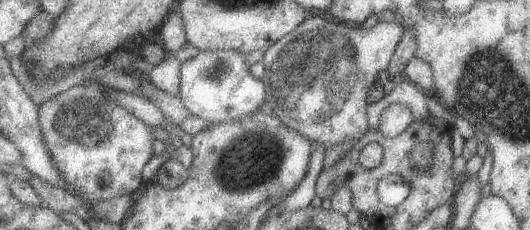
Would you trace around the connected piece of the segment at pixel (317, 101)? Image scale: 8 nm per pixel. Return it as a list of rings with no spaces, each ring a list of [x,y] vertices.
[[[318,16],[308,18],[308,20],[304,20],[304,24],[296,30],[296,32],[292,32],[280,40],[278,44],[272,46],[270,50],[266,51],[264,61],[267,66],[267,73],[264,78],[267,84],[267,92],[268,92],[268,102],[267,105],[270,110],[275,112],[276,114],[281,116],[281,119],[289,124],[292,127],[292,130],[298,130],[298,132],[303,132],[305,137],[310,138],[314,148],[316,146],[324,146],[324,152],[327,151],[328,148],[343,144],[344,141],[350,141],[356,144],[362,136],[366,136],[366,131],[368,128],[368,117],[367,117],[367,107],[370,103],[367,101],[370,90],[373,86],[376,86],[376,78],[378,76],[378,72],[382,72],[387,70],[388,64],[390,64],[390,60],[392,60],[392,55],[394,54],[394,50],[398,46],[402,35],[404,34],[405,26],[400,24],[398,21],[392,22],[382,22],[378,21],[378,23],[370,28],[365,28],[361,26],[351,26],[348,24],[344,24],[338,20],[334,20],[331,17],[326,16],[326,18],[320,18]]]

